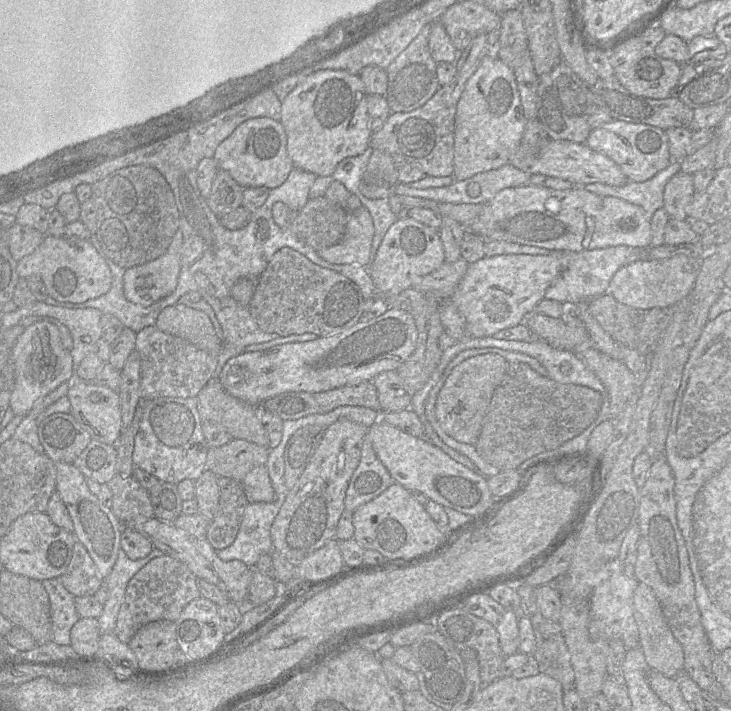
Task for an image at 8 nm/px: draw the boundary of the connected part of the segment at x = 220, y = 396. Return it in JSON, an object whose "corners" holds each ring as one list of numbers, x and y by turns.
{"corners":[[211,378,196,397,202,420,221,424,233,439,243,439,268,447,266,430,258,417,258,408,225,391,218,378]]}

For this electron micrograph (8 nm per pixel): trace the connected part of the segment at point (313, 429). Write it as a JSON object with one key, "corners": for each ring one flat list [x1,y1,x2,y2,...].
{"corners":[[308,425,298,429,288,441,284,450,284,483,292,489,318,447,324,428]]}

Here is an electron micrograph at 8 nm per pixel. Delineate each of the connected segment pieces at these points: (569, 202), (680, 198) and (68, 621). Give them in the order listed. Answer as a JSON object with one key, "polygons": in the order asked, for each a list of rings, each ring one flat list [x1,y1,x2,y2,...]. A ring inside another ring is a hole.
{"polygons":[[[527,184,503,189,484,204,481,222,485,225,485,243,505,241,572,252,617,245,643,249,651,246,651,221,641,206,592,193,582,186,554,190]],[[679,171,672,176,665,185,663,195,663,208,669,218,687,220,687,206,694,193,693,175]],[[61,576,41,581,50,602,51,641,70,645,70,630,80,619,75,608,75,596,63,585]]]}

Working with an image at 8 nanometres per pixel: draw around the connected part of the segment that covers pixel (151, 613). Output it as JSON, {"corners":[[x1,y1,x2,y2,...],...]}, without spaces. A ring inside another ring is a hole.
{"corners":[[166,554,153,558,128,582,114,633,122,643,128,644,135,633,149,622,175,622,183,608,199,596,197,578,183,562]]}

